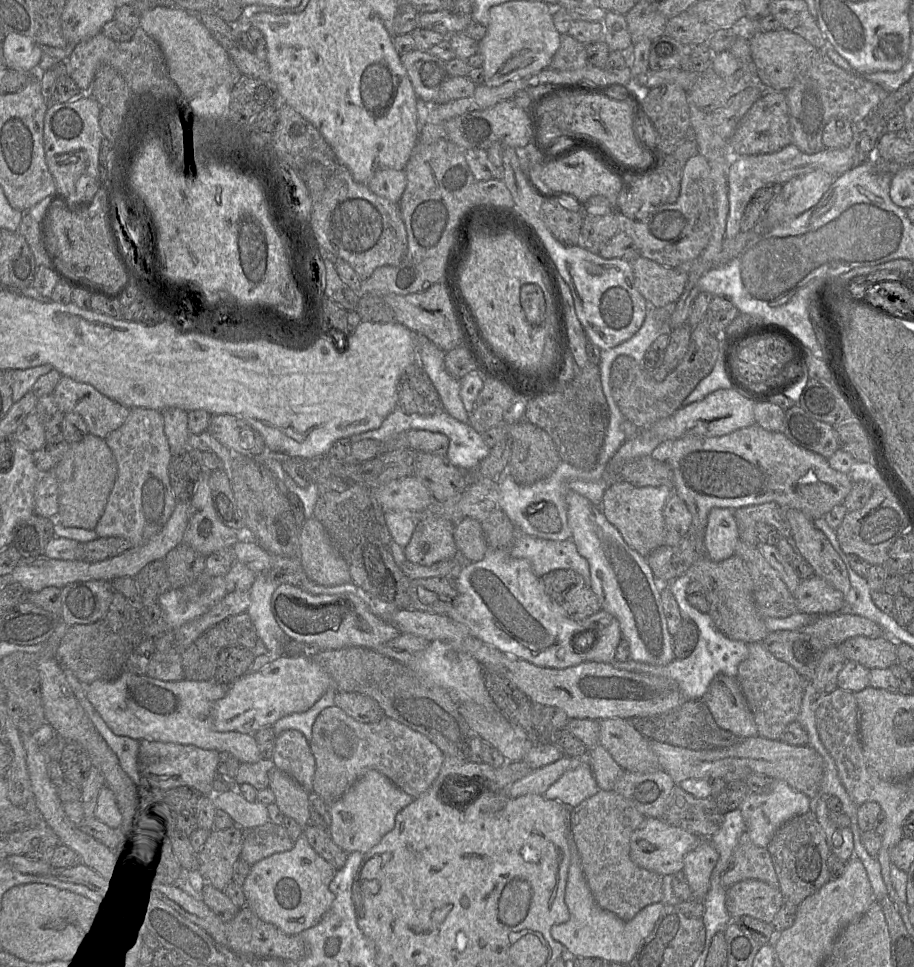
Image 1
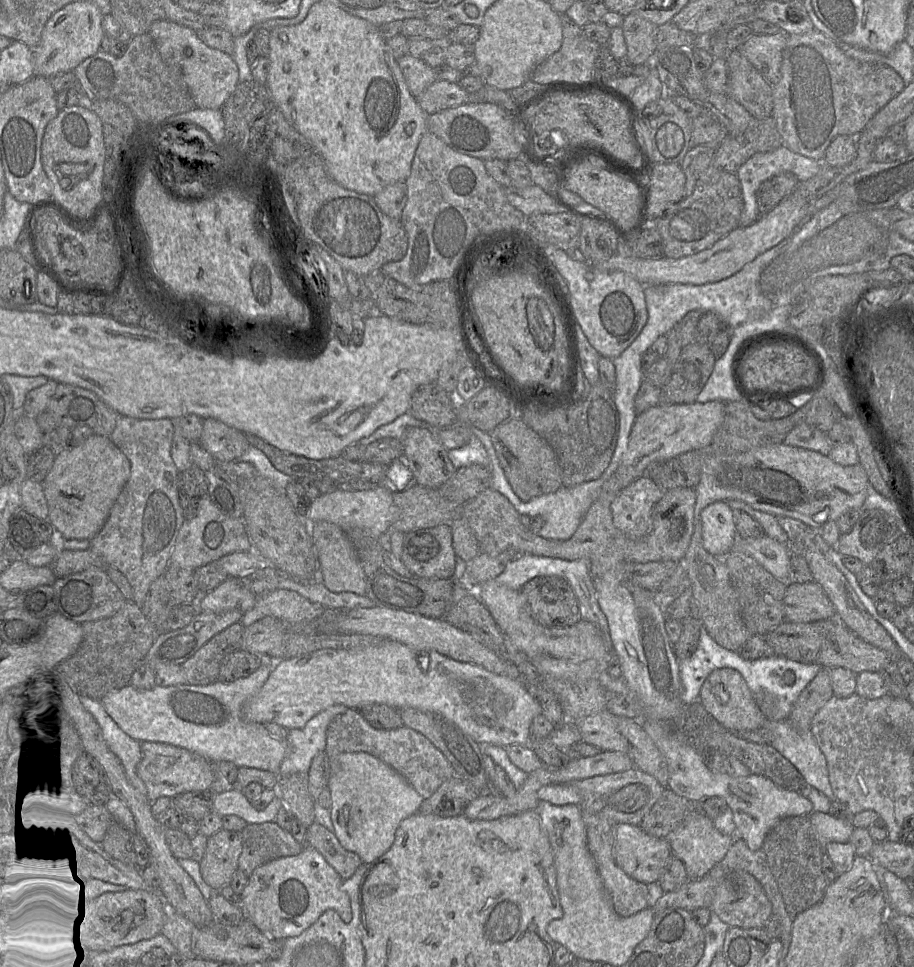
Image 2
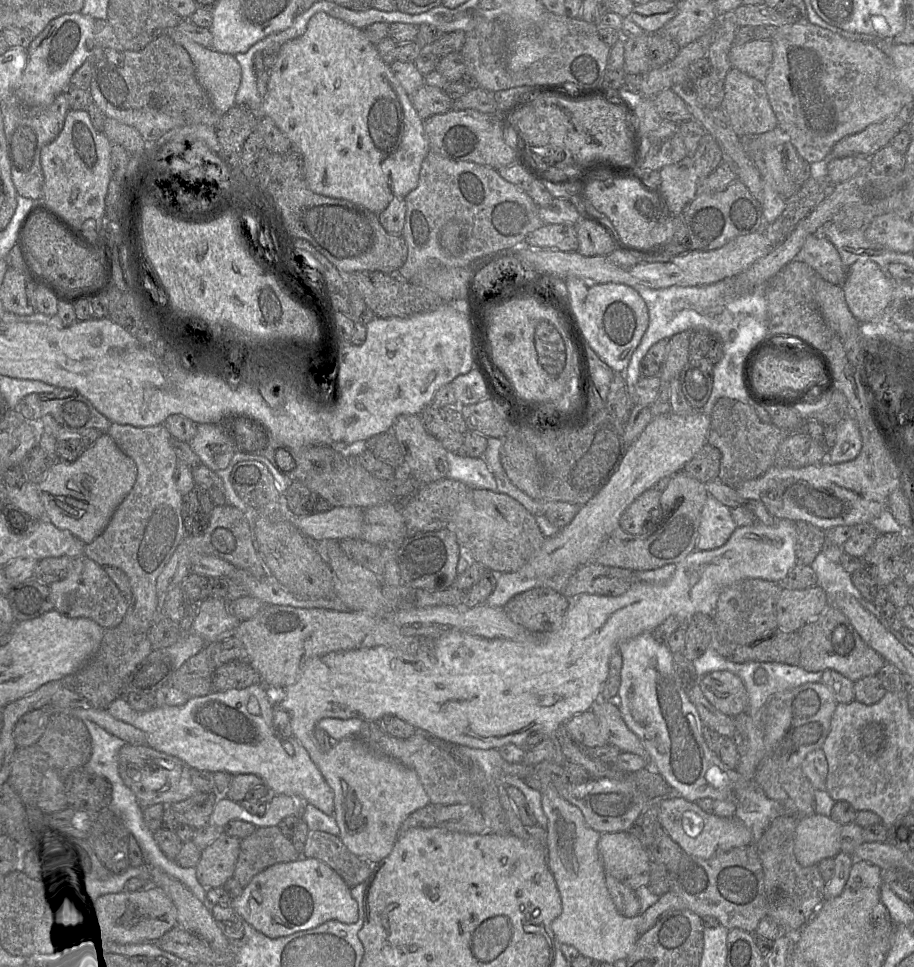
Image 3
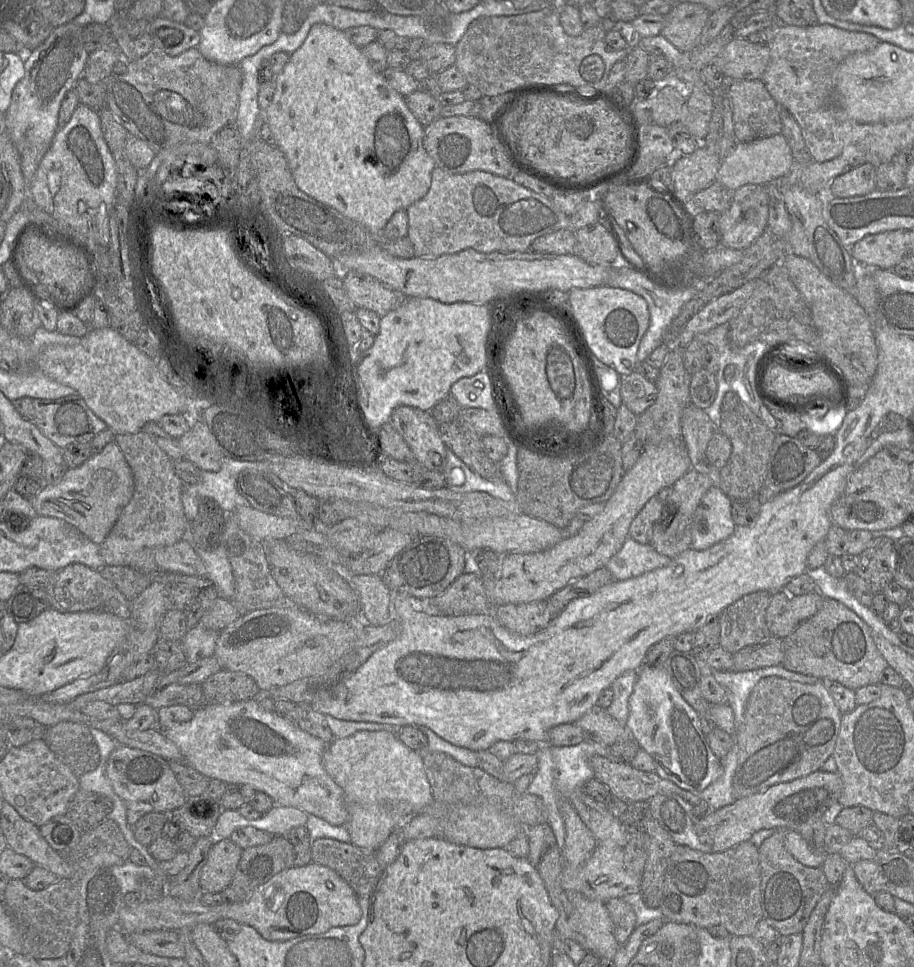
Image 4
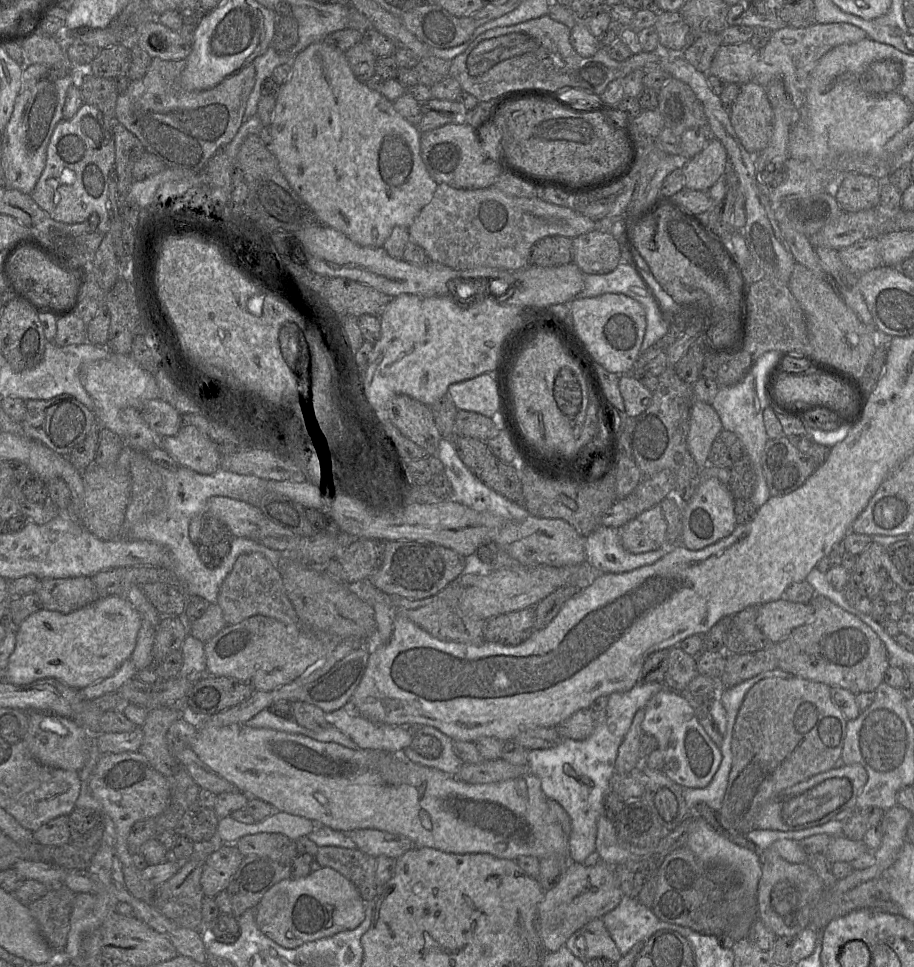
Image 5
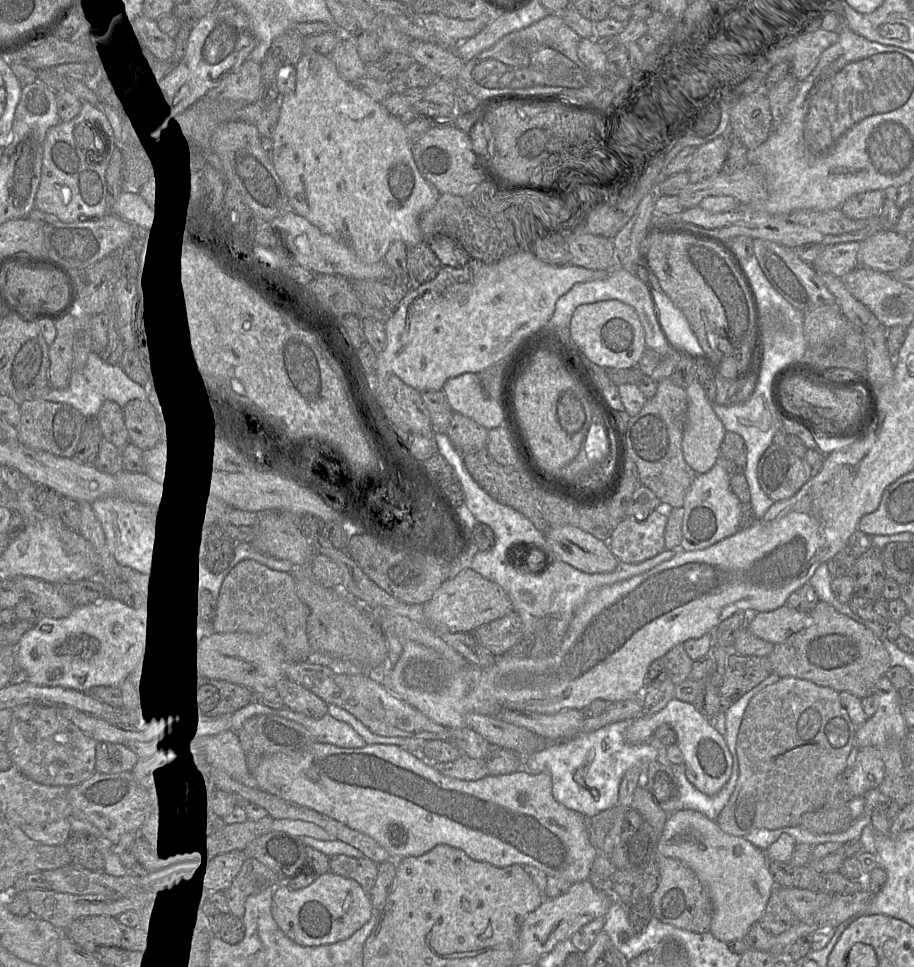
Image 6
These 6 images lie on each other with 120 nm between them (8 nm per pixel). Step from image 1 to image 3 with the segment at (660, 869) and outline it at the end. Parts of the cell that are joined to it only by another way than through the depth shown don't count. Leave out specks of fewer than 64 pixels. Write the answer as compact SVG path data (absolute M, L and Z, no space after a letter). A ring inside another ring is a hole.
M629 831L602 833L598 842L605 874L632 890L650 880L649 853Z

